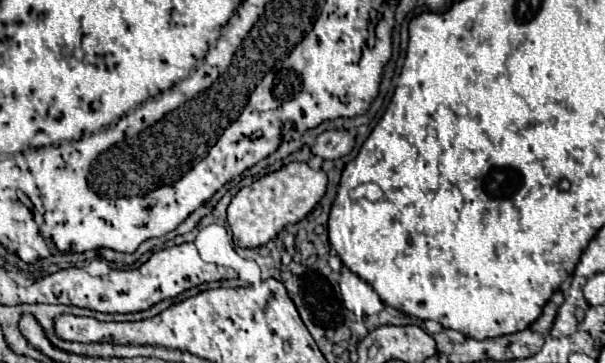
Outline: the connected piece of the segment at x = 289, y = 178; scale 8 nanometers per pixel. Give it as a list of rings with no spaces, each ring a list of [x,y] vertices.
[[[292,162],[272,172],[250,186],[244,186],[228,206],[228,226],[234,244],[240,248],[258,248],[276,238],[286,226],[306,218],[306,214],[320,202],[326,192],[328,178],[322,170],[312,170],[304,162]]]

